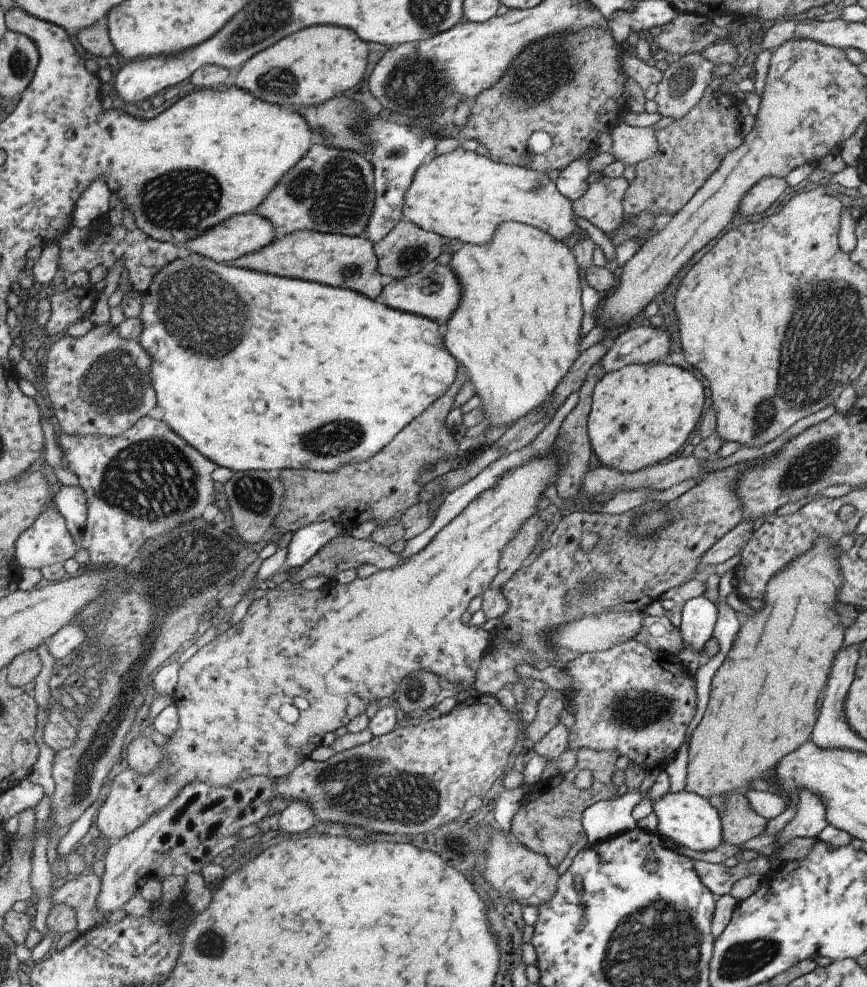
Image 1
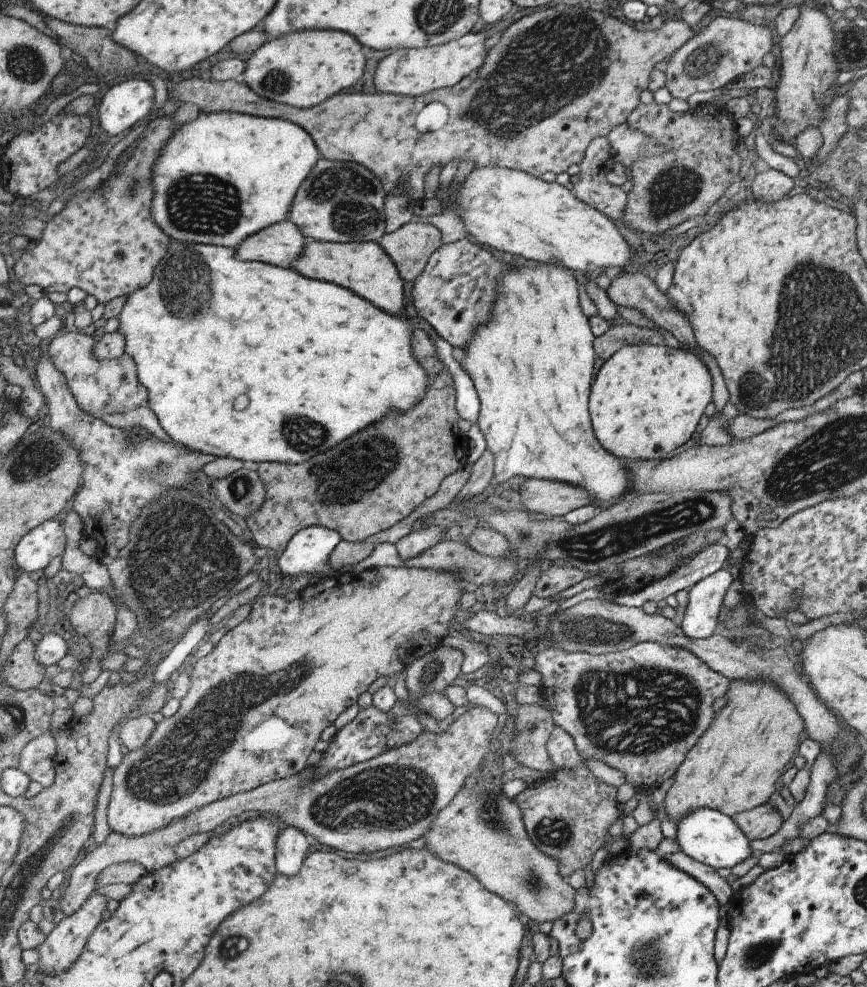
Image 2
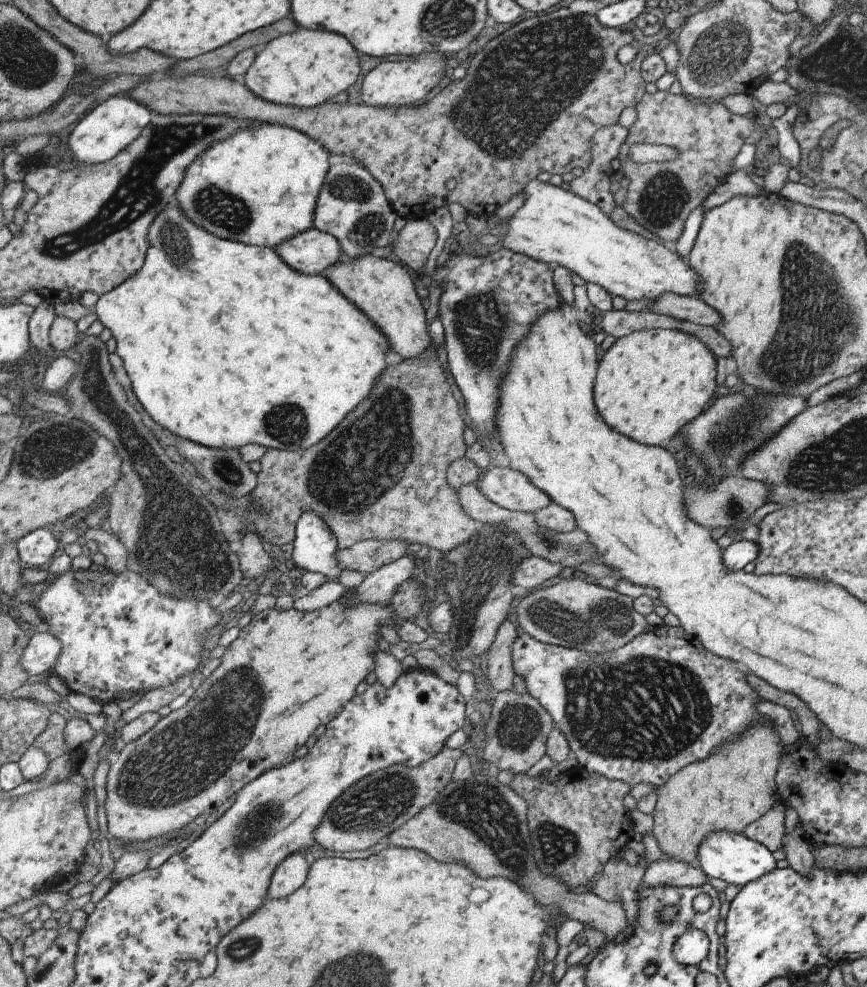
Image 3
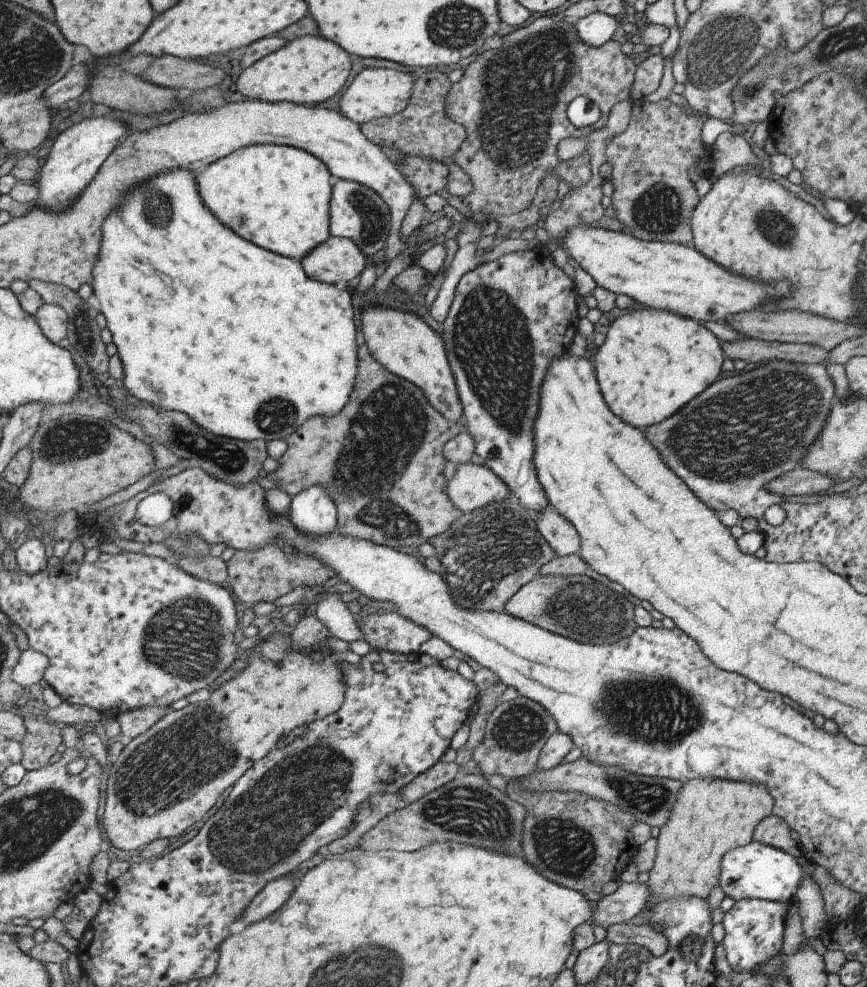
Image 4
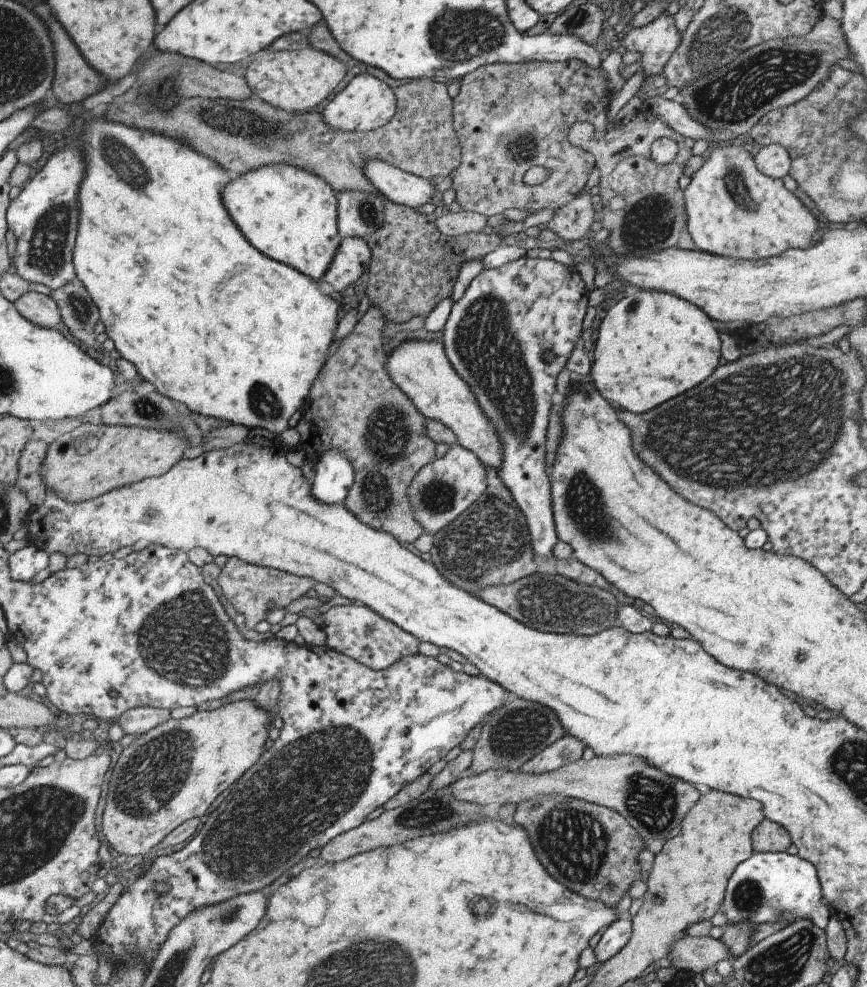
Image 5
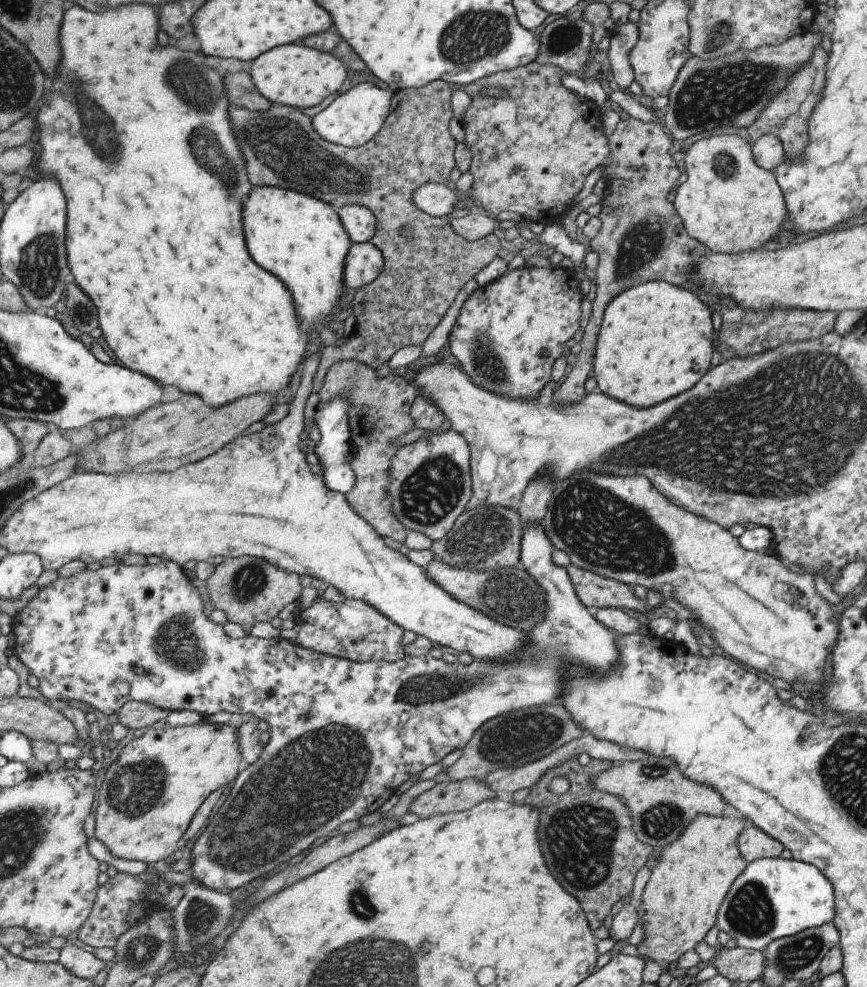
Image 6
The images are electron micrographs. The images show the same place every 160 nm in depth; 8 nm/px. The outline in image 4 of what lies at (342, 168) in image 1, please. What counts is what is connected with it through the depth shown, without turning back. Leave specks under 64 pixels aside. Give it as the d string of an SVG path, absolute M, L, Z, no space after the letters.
M338 179L334 184L332 192L331 220L333 237L347 237L353 239L359 246L361 246L361 250L365 253L379 250L381 248L385 249L385 239L387 234L391 232L391 210L389 210L388 203L384 201L376 190L357 181Z

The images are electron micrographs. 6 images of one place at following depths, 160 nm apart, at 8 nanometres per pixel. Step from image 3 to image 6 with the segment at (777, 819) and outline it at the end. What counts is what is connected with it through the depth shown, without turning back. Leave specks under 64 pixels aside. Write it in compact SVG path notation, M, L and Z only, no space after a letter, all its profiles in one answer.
M755 825L744 828L736 838L738 853L746 862L761 857L778 857L784 846Z

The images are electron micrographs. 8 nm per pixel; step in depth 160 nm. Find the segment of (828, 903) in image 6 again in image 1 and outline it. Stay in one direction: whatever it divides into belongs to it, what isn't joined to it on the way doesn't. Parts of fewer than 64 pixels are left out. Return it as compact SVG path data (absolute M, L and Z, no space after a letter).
M681 790L654 799L651 806L657 818L657 834L661 838L672 840L673 843L693 850L697 854L701 854L703 850L717 850L717 846L725 844L719 812L715 806L711 806L708 799Z

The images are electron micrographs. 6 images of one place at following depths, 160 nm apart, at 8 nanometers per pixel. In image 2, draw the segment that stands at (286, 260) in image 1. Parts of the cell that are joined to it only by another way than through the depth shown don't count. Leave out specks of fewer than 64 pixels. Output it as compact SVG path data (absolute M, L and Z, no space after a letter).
M309 239L308 245L305 246L305 254L297 258L293 269L305 277L331 282L351 290L388 314L397 315L405 312L403 308L405 278L401 275L397 264L393 262L393 258L377 242L341 244Z

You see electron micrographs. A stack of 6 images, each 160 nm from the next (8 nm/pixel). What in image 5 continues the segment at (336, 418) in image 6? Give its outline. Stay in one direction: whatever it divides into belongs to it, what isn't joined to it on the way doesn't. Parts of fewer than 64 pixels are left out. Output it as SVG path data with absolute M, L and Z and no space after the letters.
M340 449L315 454L316 474L312 481L312 495L326 505L343 505L356 481L356 474L350 460Z

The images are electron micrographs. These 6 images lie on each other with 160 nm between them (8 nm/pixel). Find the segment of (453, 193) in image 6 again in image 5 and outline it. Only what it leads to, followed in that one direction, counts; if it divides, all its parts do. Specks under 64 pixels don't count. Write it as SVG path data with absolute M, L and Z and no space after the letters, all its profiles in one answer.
M371 159L364 166L364 175L379 193L394 203L417 208L431 203L437 190L432 178L420 177L381 159Z

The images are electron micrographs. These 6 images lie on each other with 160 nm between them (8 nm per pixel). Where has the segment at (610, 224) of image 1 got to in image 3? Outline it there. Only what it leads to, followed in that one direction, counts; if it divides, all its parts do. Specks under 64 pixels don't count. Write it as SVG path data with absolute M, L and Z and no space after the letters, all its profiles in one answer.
M617 123L596 130L590 138L590 162L582 168L578 177L574 177L566 185L573 194L597 205L605 214L609 214L615 207L613 202L614 189L610 186L609 172L612 170L610 162L617 158L618 148L624 141L627 131L628 129Z

